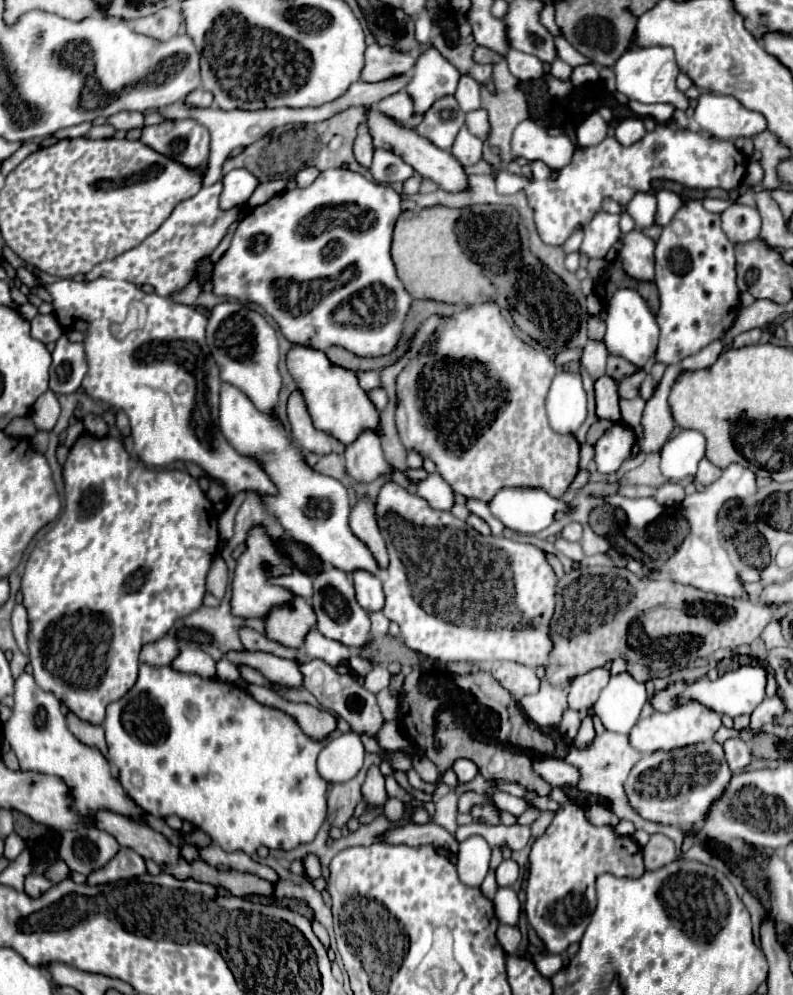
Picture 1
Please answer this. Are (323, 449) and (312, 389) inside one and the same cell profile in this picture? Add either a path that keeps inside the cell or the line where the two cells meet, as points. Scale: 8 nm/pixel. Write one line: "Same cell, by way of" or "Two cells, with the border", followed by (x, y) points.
Two cells, with the border (295, 388), (303, 394), (314, 426), (332, 435), (335, 442)

